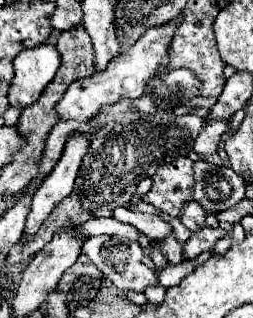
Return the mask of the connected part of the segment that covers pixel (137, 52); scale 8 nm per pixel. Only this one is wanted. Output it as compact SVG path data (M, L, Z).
M177 16L173 22L169 22L161 28L149 28L129 50L125 50L117 58L113 58L105 66L105 70L93 72L87 78L75 80L67 88L65 96L57 102L59 120L85 120L85 118L89 120L103 104L111 104L121 98L139 98L143 94L145 80L149 80L157 72L159 64L167 62L165 52L167 52L169 40L173 38L173 32L175 32L175 26L179 20L181 20L181 16Z

